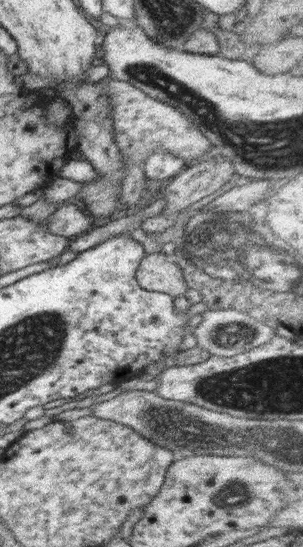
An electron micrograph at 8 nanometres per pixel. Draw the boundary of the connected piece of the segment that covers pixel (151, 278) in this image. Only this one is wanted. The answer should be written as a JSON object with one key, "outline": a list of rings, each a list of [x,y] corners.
{"outline":[[[153,252],[143,257],[136,278],[143,289],[157,291],[174,298],[184,296],[188,289],[177,260],[162,252]]]}

